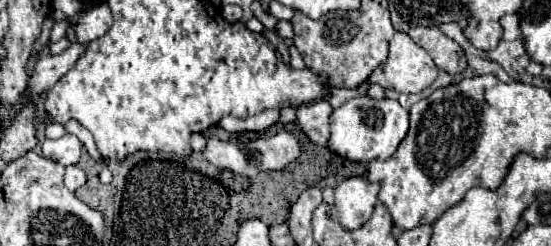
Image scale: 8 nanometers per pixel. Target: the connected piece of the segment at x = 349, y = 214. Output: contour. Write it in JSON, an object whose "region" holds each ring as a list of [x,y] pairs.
{"region":[[[347,178],[335,188],[335,208],[345,230],[357,230],[371,218],[377,192],[379,184],[371,184],[365,178]]]}

